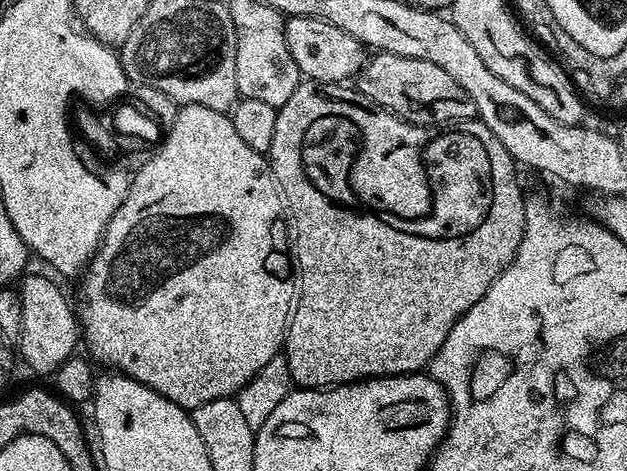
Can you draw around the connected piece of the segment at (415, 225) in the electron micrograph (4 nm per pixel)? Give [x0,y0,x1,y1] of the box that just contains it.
[269,81,527,389]

